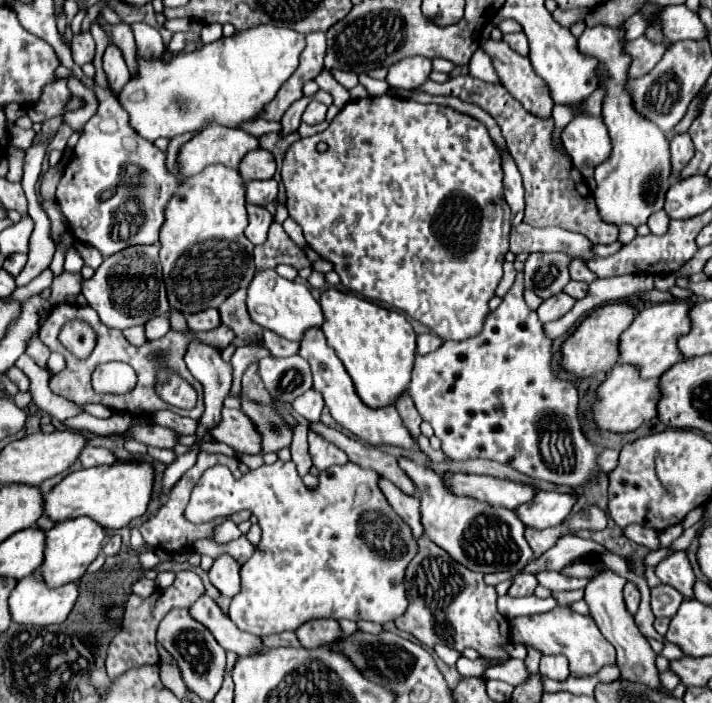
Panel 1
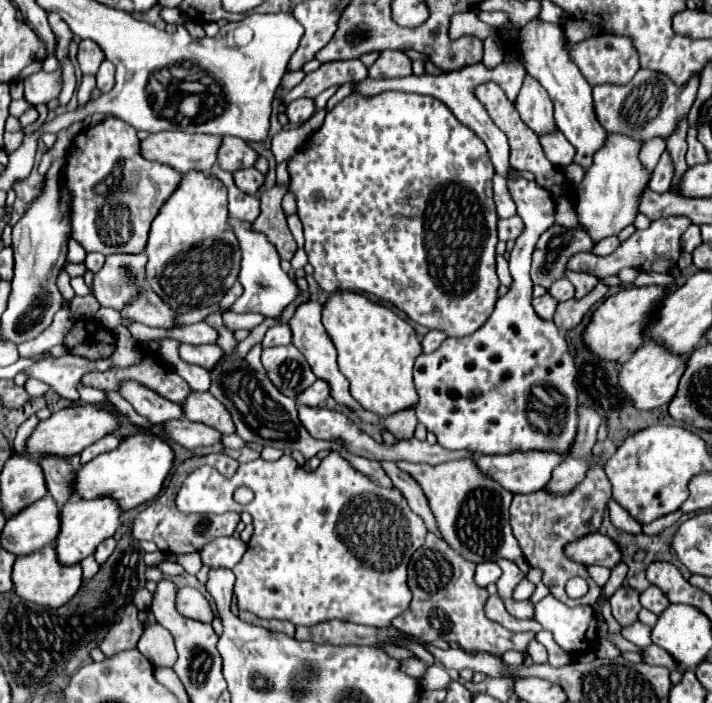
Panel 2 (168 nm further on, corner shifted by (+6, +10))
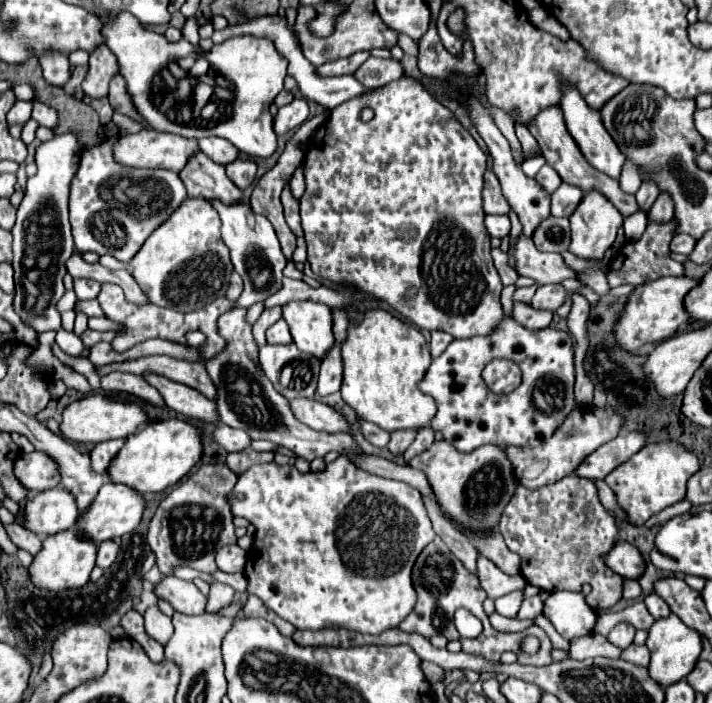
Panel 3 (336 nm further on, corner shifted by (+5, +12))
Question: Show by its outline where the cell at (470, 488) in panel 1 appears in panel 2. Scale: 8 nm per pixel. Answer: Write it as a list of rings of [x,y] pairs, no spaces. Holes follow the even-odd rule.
[[[539,450],[477,458],[479,470],[505,486],[505,490],[509,490],[511,494],[541,490],[549,482],[551,472],[559,462],[559,454]]]

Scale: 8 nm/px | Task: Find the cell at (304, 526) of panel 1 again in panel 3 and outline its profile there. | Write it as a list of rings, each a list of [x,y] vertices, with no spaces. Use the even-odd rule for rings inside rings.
[[[340,456],[338,460],[330,462],[326,466],[326,470],[322,472],[308,472],[308,474],[300,474],[294,466],[286,464],[286,466],[278,466],[274,462],[270,464],[258,464],[252,466],[248,472],[244,472],[236,486],[234,486],[234,494],[244,494],[242,500],[232,500],[232,514],[234,516],[242,516],[246,518],[254,528],[256,528],[256,536],[254,536],[254,544],[252,550],[248,552],[248,564],[246,564],[246,578],[248,578],[248,594],[256,594],[270,610],[274,610],[280,618],[292,622],[298,630],[324,630],[324,628],[346,628],[346,630],[356,630],[362,634],[380,634],[388,628],[398,626],[414,608],[416,604],[416,592],[412,588],[412,564],[418,558],[418,554],[424,550],[426,544],[430,544],[434,540],[434,530],[430,524],[430,518],[426,514],[424,502],[422,502],[422,494],[418,494],[416,488],[410,488],[410,484],[406,482],[394,482],[388,478],[380,478],[374,474],[368,474],[360,468],[356,468],[348,458]]]

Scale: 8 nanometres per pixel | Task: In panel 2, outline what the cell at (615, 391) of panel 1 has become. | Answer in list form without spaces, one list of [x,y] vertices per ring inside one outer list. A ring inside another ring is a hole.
[[[645,342],[623,366],[619,374],[619,386],[625,390],[627,398],[633,402],[637,410],[651,410],[663,404],[669,404],[673,394],[677,392],[679,378],[685,370],[687,356],[673,356],[661,344]]]

